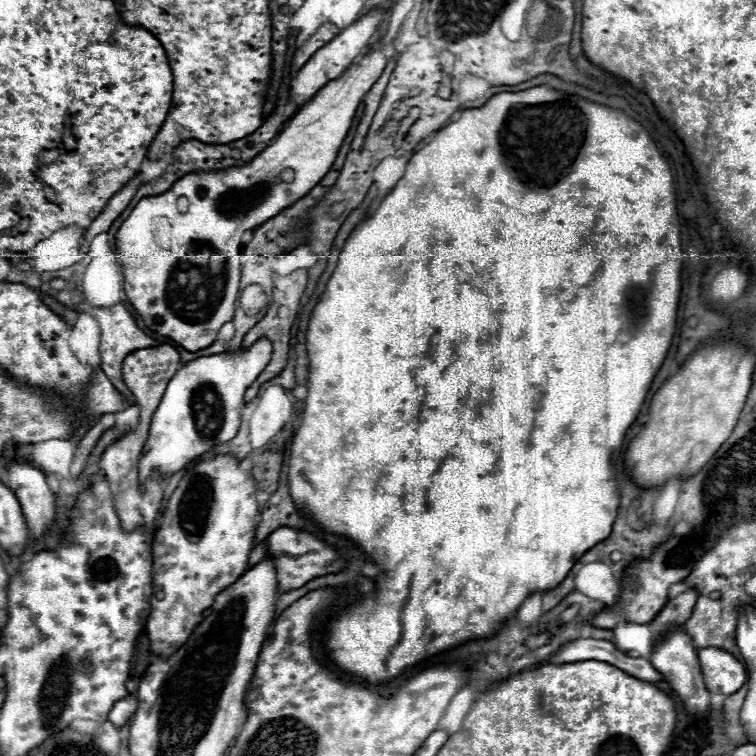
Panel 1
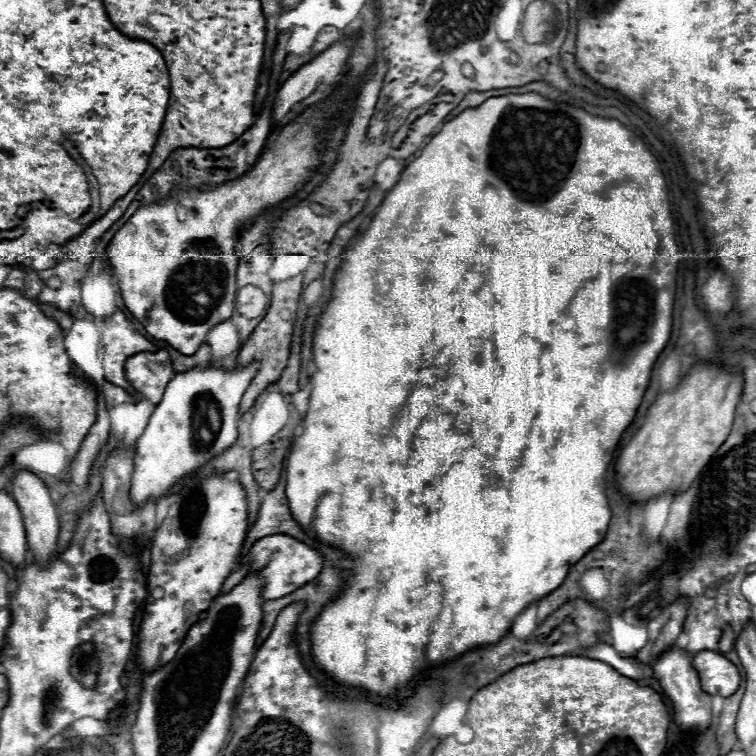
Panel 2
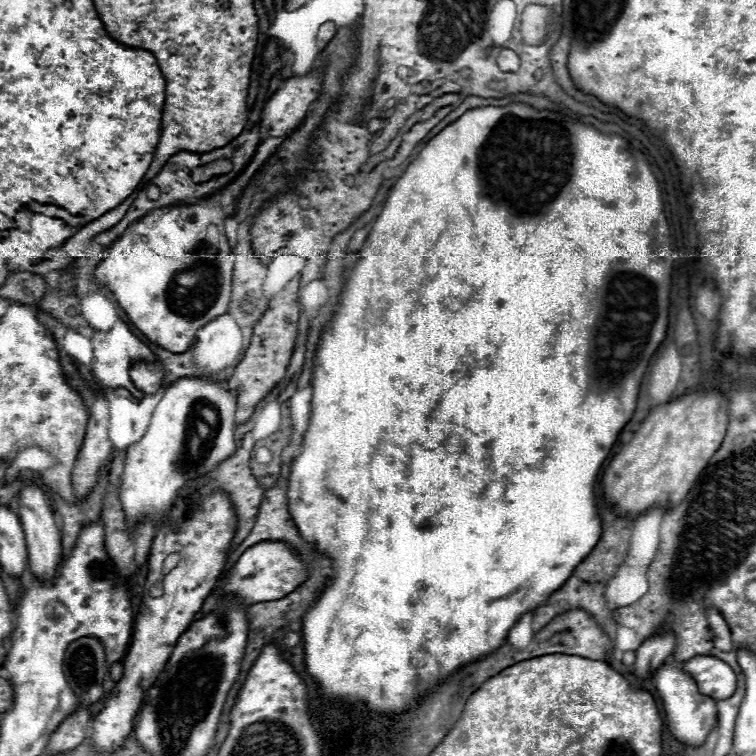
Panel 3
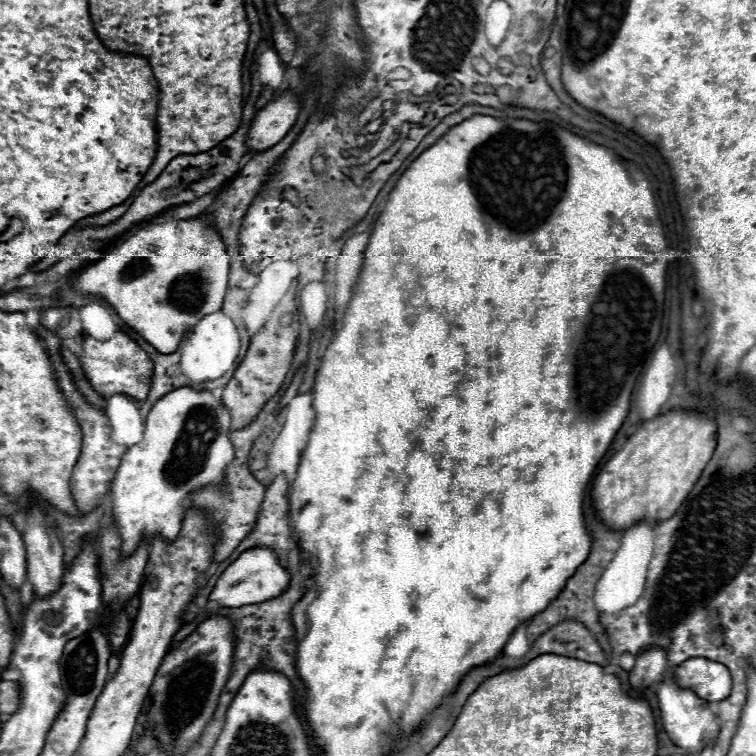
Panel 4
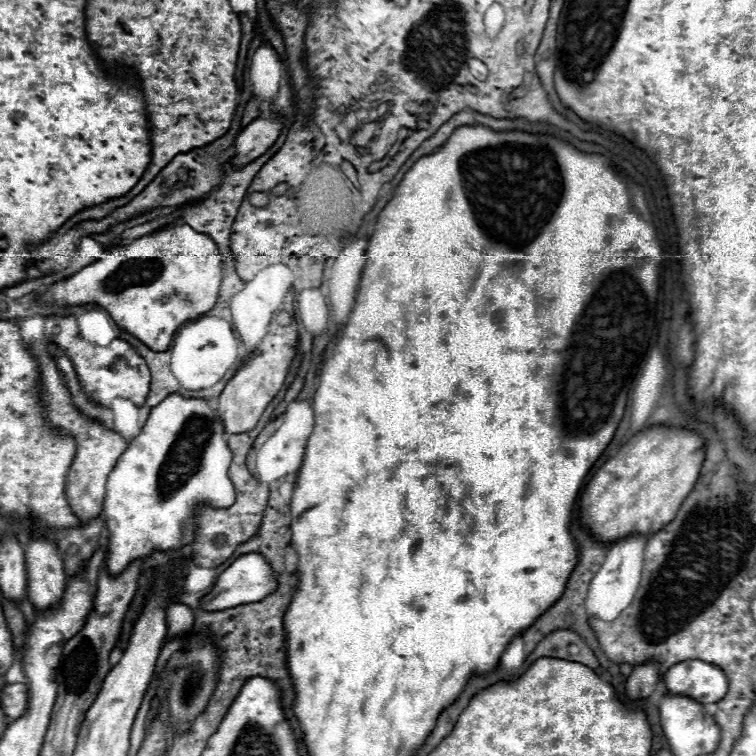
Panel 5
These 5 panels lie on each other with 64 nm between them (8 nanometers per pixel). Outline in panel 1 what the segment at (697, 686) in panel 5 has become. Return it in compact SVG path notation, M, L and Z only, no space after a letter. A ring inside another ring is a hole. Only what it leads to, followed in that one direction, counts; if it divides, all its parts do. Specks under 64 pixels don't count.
M702 648L698 650L698 660L704 674L704 684L712 694L730 696L746 682L744 666L722 648Z

